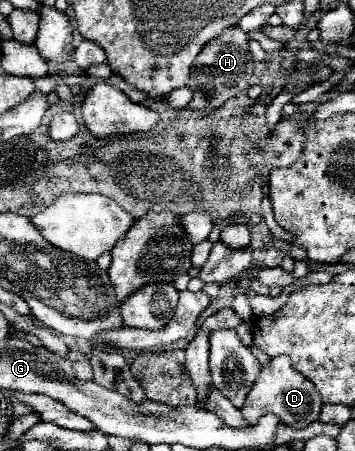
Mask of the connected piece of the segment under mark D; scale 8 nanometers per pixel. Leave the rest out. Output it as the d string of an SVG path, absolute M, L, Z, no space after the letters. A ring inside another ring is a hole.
M279 355L279 357L273 357L271 363L267 363L263 367L259 379L255 381L253 389L247 395L247 401L241 409L241 413L247 421L257 421L257 417L263 417L265 413L273 413L273 415L281 417L281 421L291 425L293 429L303 429L303 427L311 425L313 421L319 421L321 407L323 407L323 401L321 401L315 385L293 369L289 357Z

